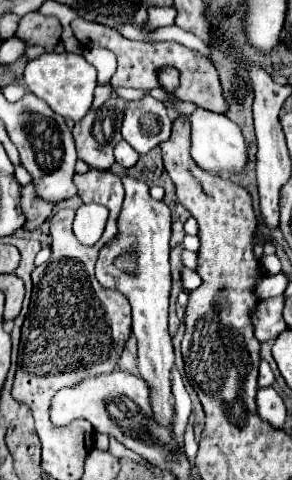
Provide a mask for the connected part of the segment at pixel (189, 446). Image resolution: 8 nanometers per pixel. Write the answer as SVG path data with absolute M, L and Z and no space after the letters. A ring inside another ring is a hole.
M191 413L189 417L189 425L184 435L184 452L191 463L194 464L194 459L198 451L198 443L194 439L193 423L195 421L195 413Z

